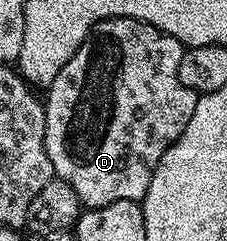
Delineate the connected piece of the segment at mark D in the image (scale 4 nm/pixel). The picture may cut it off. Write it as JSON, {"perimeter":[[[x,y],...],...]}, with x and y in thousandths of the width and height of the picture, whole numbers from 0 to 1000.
{"perimeter":[[[485,71],[436,87],[251,328],[203,357],[198,627],[233,676],[242,734],[339,793],[352,855],[441,867],[533,826],[626,838],[656,793],[674,710],[727,627],[850,494],[868,386],[806,357],[784,278],[815,191],[762,145],[581,71]]]}

